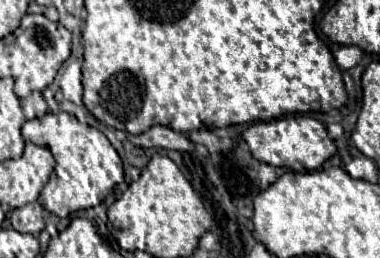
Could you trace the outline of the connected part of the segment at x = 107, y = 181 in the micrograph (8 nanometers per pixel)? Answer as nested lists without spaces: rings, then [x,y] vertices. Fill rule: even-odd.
[[[46,112],[42,118],[28,120],[22,126],[22,136],[32,144],[48,148],[56,160],[56,168],[40,192],[40,202],[48,212],[60,218],[66,218],[82,208],[98,206],[118,182],[124,182],[122,160],[108,138],[98,128],[78,122],[72,114]]]

